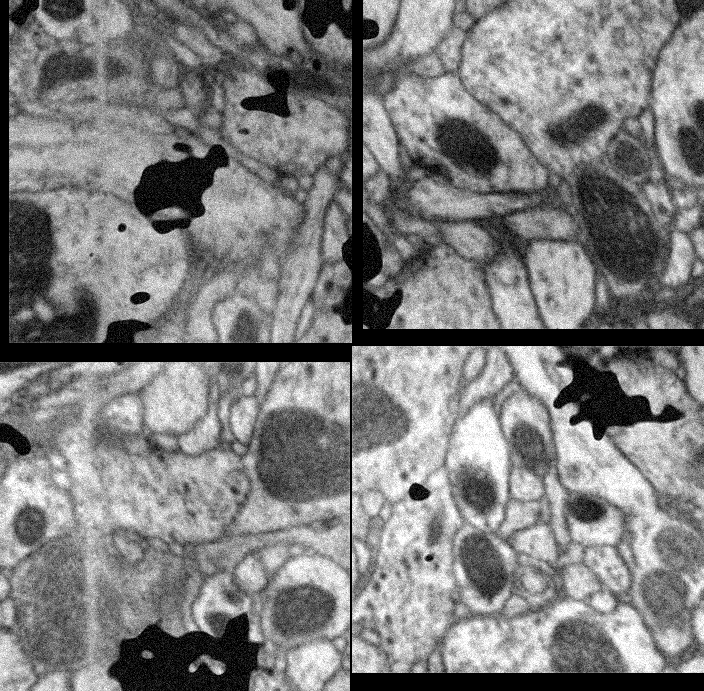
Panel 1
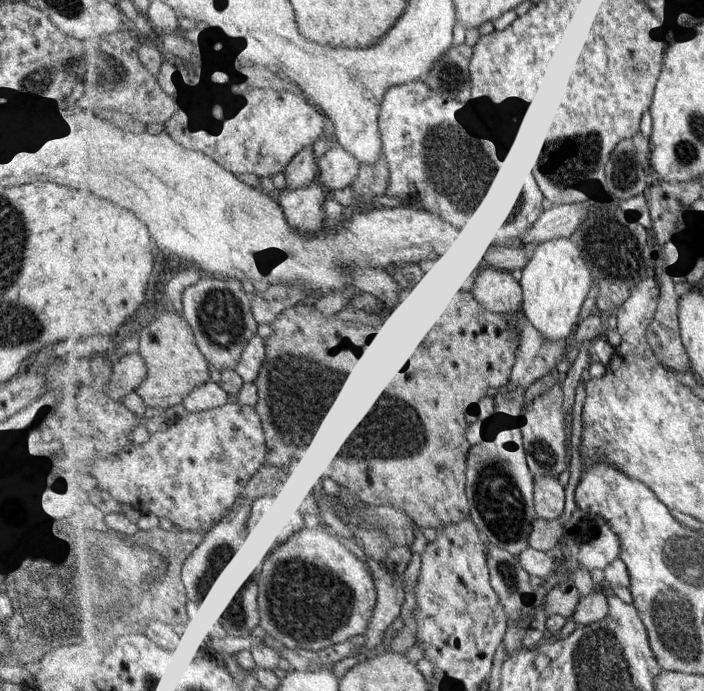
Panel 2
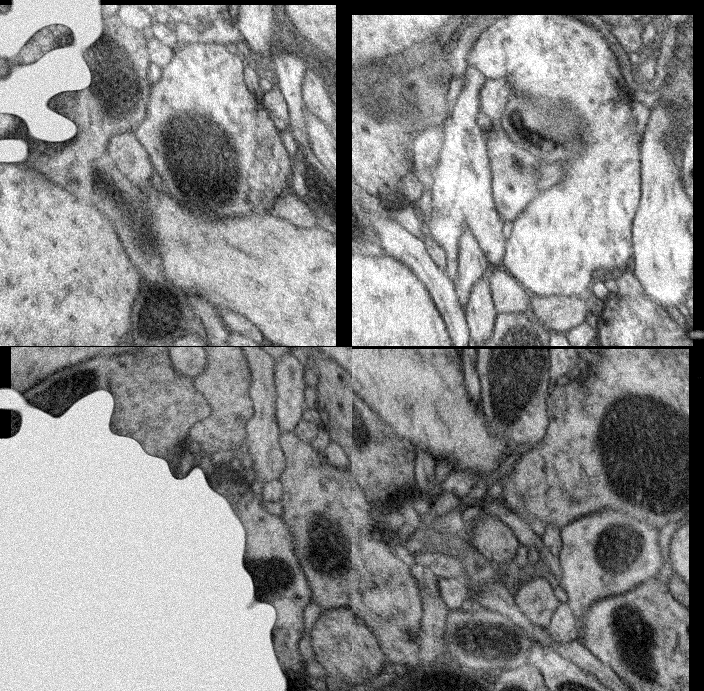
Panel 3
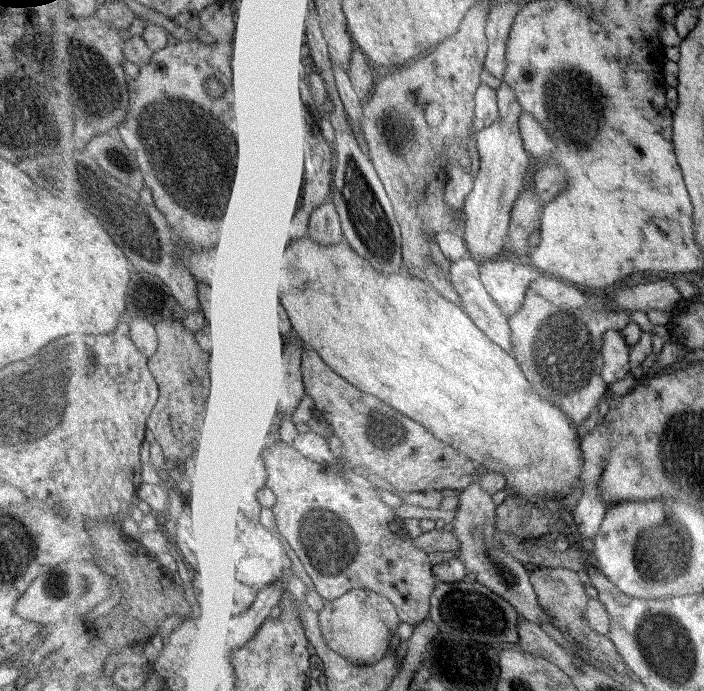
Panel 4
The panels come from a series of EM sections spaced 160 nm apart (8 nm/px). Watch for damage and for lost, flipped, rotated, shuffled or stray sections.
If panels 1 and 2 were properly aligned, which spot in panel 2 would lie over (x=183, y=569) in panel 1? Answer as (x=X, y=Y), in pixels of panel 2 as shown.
(x=176, y=538)

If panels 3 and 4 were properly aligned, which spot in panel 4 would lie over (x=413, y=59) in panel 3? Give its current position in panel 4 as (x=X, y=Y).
(x=444, y=48)

